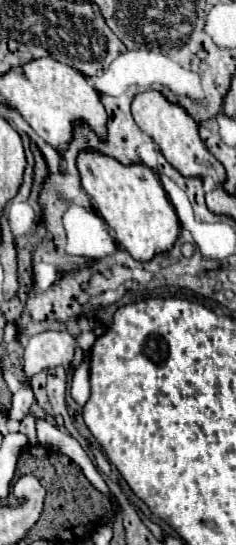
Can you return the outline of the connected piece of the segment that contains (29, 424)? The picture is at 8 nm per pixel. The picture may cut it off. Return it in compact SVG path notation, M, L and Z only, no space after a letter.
M27 414L23 420L21 420L21 426L19 430L23 434L29 434L29 444L37 444L37 436L35 436L35 418L31 414Z

